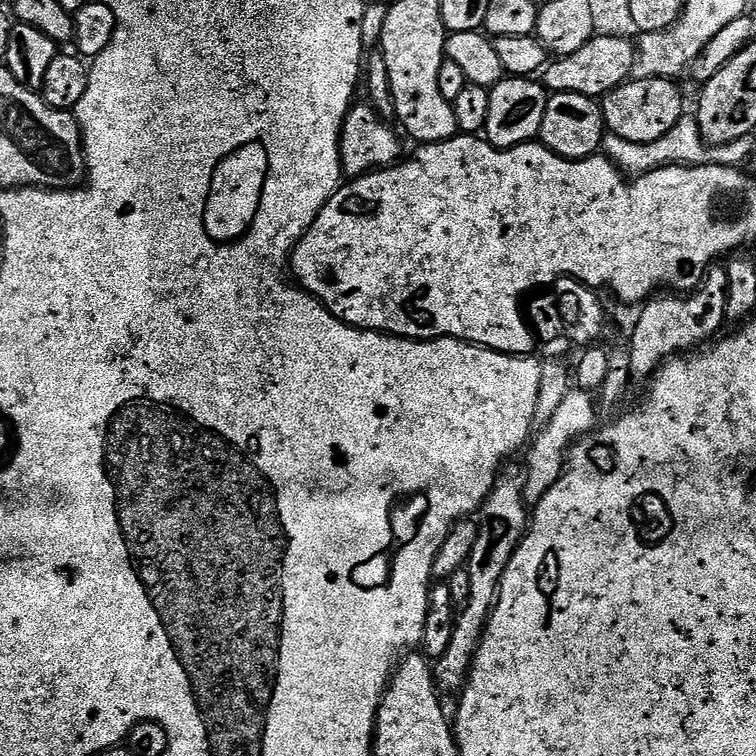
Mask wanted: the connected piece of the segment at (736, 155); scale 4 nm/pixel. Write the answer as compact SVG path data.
M685 114L680 117L674 130L670 130L670 134L662 134L662 138L658 138L658 142L635 144L608 134L605 135L602 152L608 159L613 160L616 167L625 174L652 172L655 168L665 168L667 164L721 164L735 168L743 165L743 160L751 154L752 142L751 139L745 138L725 144L706 144L700 136L700 127L695 115Z

